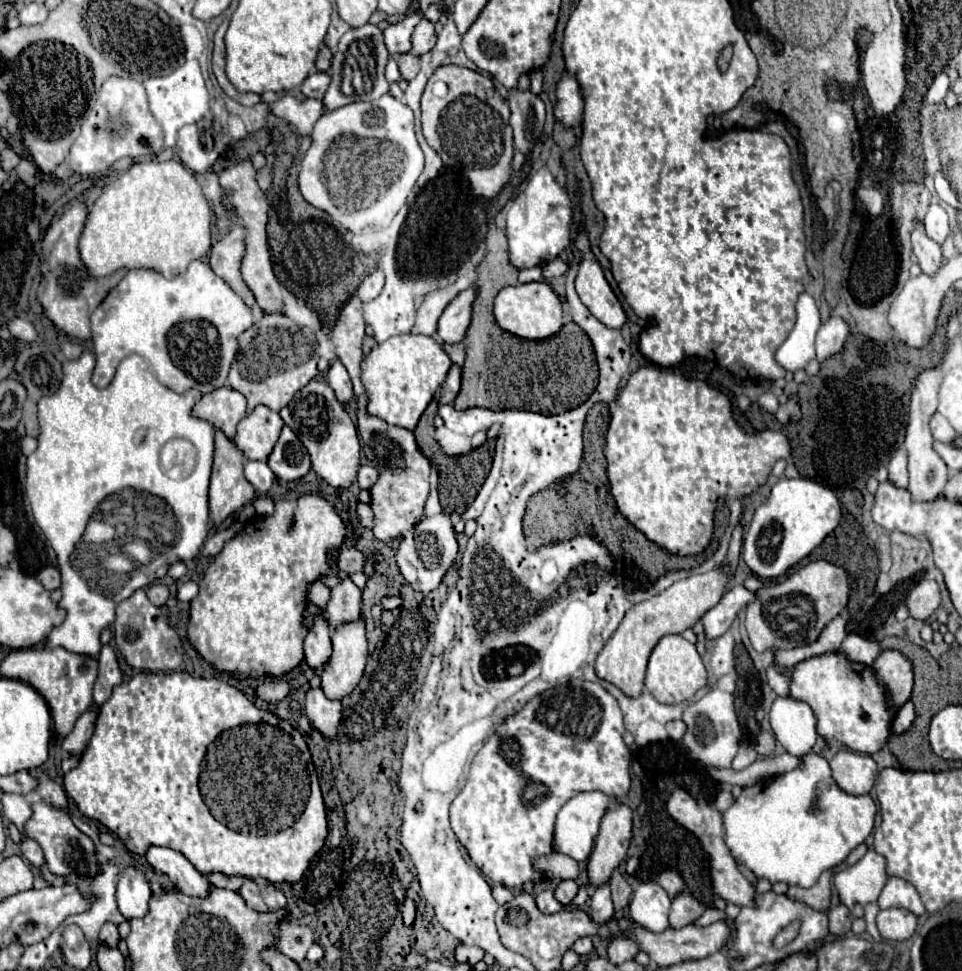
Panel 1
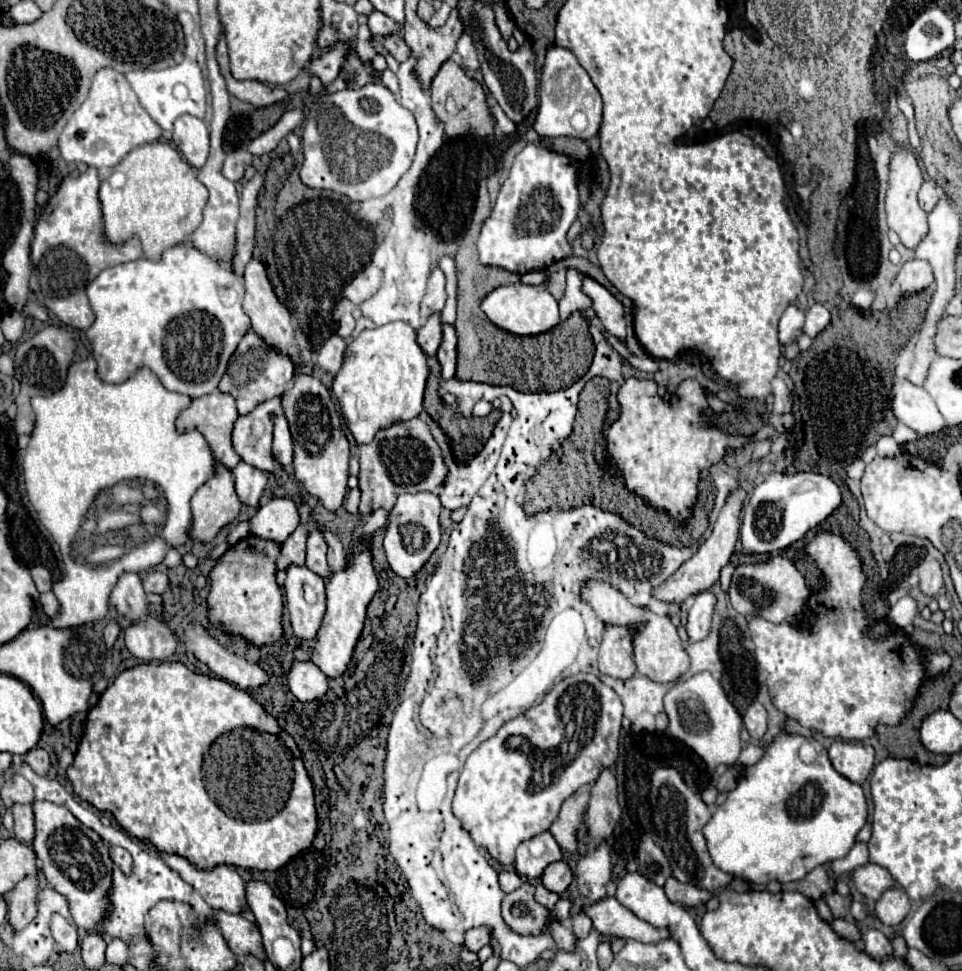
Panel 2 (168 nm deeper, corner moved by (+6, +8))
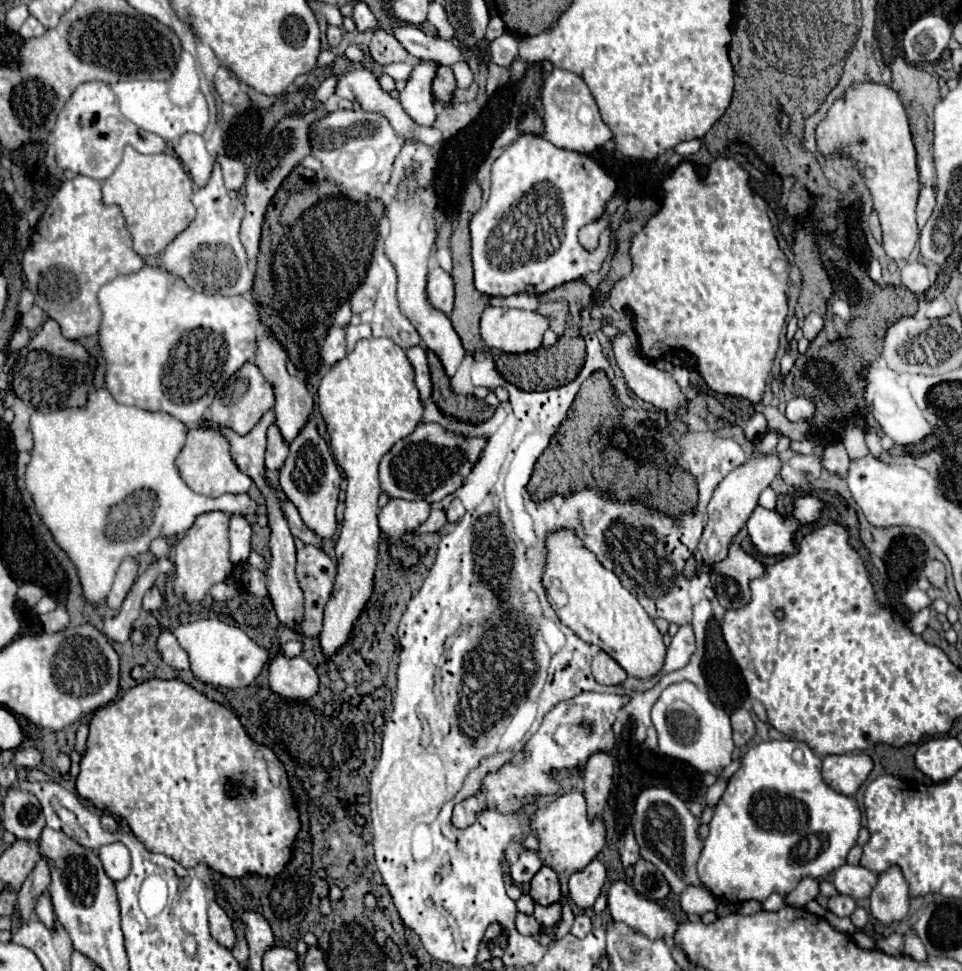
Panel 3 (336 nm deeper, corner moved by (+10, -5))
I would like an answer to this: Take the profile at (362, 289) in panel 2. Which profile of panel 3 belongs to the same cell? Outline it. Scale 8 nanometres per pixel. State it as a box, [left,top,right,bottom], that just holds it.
[350,284,376,314]

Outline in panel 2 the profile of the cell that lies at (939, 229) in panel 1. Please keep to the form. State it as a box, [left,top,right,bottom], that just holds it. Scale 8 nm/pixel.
[918,179,942,211]

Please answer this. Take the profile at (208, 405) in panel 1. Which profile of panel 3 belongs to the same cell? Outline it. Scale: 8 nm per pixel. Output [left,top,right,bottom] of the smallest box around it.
[176,424,252,498]

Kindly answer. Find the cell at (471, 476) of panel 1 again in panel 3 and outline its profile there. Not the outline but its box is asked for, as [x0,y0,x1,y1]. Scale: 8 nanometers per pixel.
[428,350,494,424]

